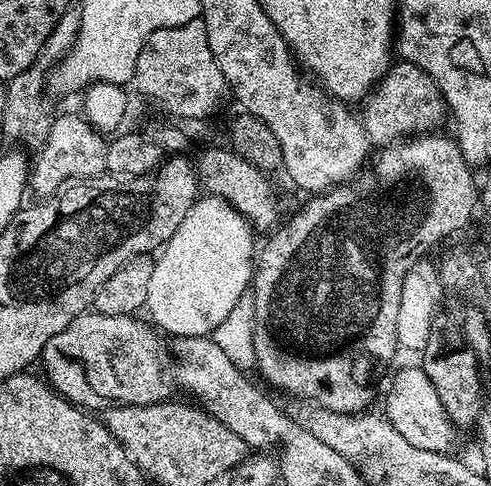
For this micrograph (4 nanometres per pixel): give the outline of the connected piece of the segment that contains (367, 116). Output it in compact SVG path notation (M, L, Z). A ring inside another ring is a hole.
M403 59L391 63L385 76L378 81L376 90L371 91L361 108L362 131L374 146L383 142L397 142L415 134L433 133L437 129L434 127L448 116L446 99L434 79L424 70L420 70L420 66L410 64Z

